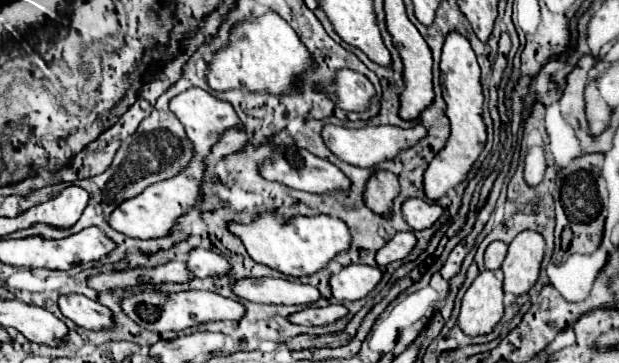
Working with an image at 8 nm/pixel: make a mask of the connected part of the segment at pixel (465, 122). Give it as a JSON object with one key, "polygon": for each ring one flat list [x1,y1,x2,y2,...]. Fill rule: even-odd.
{"polygon":[[451,32,447,36,439,68,441,68,441,80,443,80,443,98,447,102,447,116,451,120,451,138,447,140,445,148,431,160,429,168,425,170,425,194,429,200,439,200,451,188,461,184,487,144,487,128,483,122,481,68,465,36,457,32]]}

